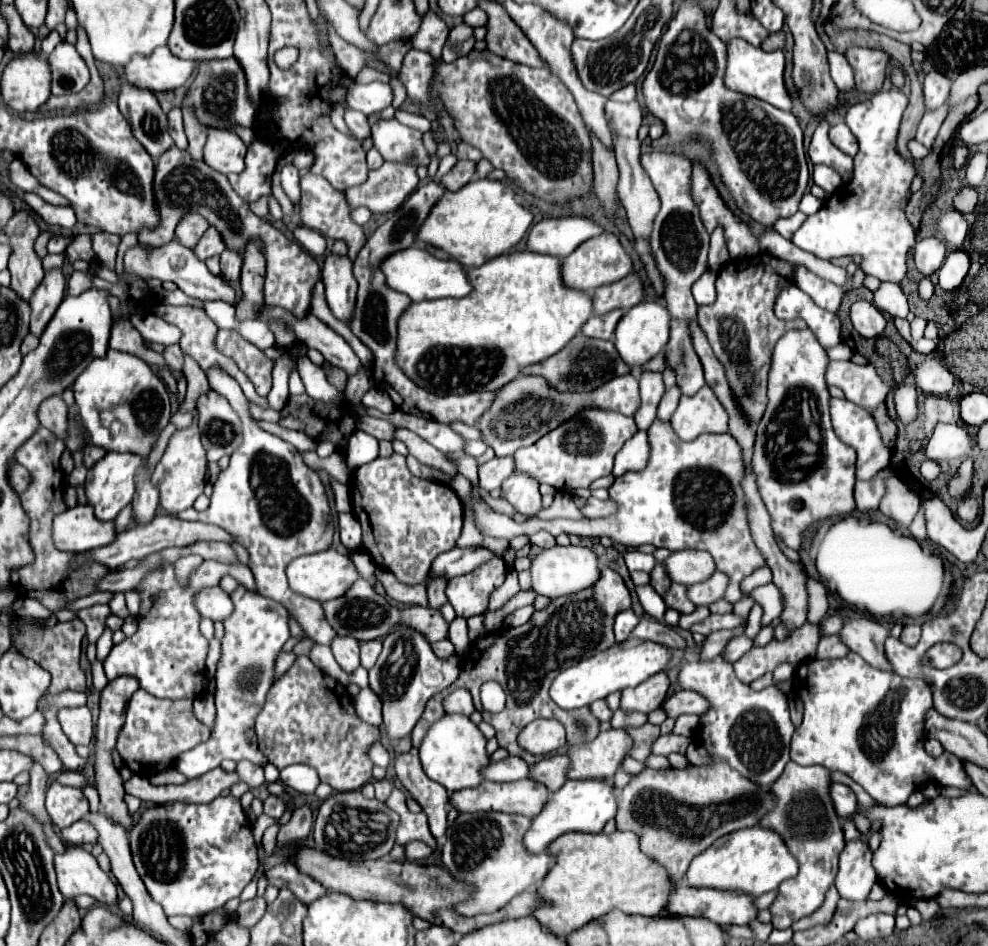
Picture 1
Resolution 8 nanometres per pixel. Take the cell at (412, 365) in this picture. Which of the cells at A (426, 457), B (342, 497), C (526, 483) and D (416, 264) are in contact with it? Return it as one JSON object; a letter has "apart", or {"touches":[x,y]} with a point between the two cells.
{"A":"apart","B":"apart","C":"apart","D":{"touches":[450,297]}}

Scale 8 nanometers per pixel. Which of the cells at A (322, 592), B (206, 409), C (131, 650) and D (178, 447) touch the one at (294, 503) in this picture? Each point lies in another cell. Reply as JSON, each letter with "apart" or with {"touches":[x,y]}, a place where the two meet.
{"A":{"touches":[287,577]},"B":{"touches":[238,415]},"C":{"touches":[253,577]},"D":{"touches":[184,510]}}

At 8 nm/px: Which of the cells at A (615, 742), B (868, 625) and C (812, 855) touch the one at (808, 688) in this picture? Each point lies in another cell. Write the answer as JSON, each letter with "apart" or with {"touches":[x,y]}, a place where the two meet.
{"A":"apart","B":{"touches":[870,664]},"C":{"touches":[811,764]}}

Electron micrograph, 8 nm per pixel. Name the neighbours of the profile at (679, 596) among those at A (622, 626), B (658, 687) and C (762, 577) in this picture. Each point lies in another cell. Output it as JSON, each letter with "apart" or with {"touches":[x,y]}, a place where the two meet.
{"A":"apart","B":"apart","C":"apart"}

